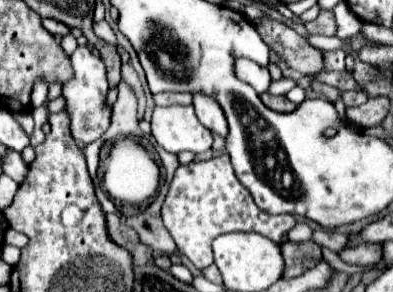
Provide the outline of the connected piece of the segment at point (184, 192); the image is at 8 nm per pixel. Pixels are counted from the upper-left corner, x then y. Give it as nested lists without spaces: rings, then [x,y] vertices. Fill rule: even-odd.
[[[228,154],[210,158],[206,162],[190,162],[178,166],[170,192],[162,206],[164,226],[172,234],[178,252],[186,254],[192,264],[200,270],[214,262],[212,258],[212,240],[226,232],[258,232],[270,238],[274,244],[282,244],[290,228],[296,226],[296,218],[290,214],[272,216],[254,204],[250,192],[236,180]]]

